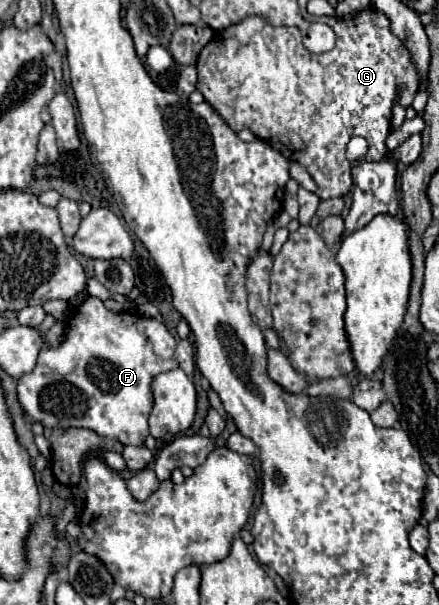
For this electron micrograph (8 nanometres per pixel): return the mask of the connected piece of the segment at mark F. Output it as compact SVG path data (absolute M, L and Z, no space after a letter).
M89 296L81 306L75 308L75 312L69 316L67 320L67 328L65 328L65 334L61 338L61 344L59 346L51 346L49 342L45 342L45 346L41 348L39 352L39 358L37 358L37 366L33 372L21 376L17 380L17 398L19 398L19 404L23 408L23 414L29 422L39 422L43 424L45 428L89 428L93 432L97 432L99 436L107 436L107 438L115 438L123 444L133 444L133 446L143 446L145 442L145 436L149 434L149 426L147 426L147 418L149 418L149 412L151 412L151 406L153 406L153 394L151 394L151 382L157 374L161 372L167 372L167 370L173 370L177 368L177 362L175 362L175 346L177 346L177 340L169 334L169 330L165 328L163 322L155 320L155 318L145 318L145 316L139 316L139 314L133 314L133 312L111 312L105 308L105 304L99 300L99 298L93 298Z

